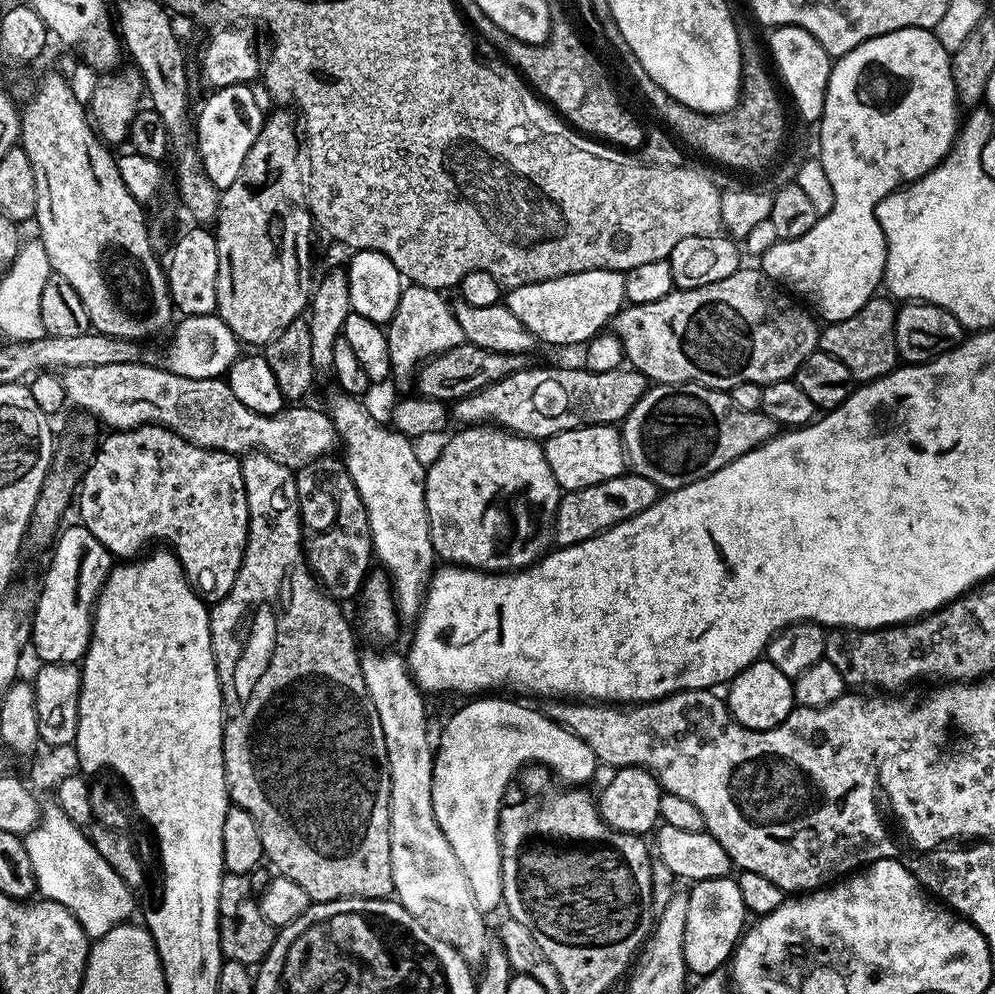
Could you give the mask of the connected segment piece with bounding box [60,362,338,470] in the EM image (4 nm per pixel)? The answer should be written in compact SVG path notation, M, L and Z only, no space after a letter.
M133 362L130 364L111 364L110 366L74 366L73 368L64 368L60 381L62 386L66 386L69 401L80 408L85 408L85 413L91 414L98 418L101 425L109 424L107 427L112 430L122 428L137 428L140 424L160 424L164 428L168 428L171 432L177 432L182 438L186 438L192 444L197 444L203 448L217 448L220 452L230 452L233 454L247 454L253 450L270 453L276 460L282 461L287 468L298 470L304 464L309 464L312 460L318 460L329 455L328 452L332 447L337 447L338 437L336 427L332 425L332 417L327 411L319 412L316 408L300 408L304 406L288 406L283 412L277 412L275 416L263 416L254 410L250 410L246 406L242 406L242 402L238 402L238 398L234 398L234 390L230 390L227 379L217 378L214 380L199 380L198 378L186 378L179 376L173 372L168 372L163 366L156 368L152 364L144 364L145 362Z

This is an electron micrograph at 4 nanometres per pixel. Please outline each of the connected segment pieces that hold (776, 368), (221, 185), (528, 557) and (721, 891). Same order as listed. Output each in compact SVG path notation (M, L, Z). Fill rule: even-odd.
M742 266L734 274L730 274L730 278L722 278L722 282L714 282L710 286L674 290L670 294L666 294L666 298L658 298L658 302L628 304L621 308L617 316L612 317L610 328L622 342L625 361L635 371L641 372L652 384L701 384L707 388L718 388L721 390L731 390L734 386L738 386L738 382L754 382L763 386L770 382L782 382L783 380L793 379L798 366L802 366L802 362L806 362L806 358L810 358L810 354L817 351L821 333L817 317L807 307L797 303L785 289L781 288L776 281L772 280L756 266L752 266L752 268Z
M247 83L215 89L213 96L201 106L200 117L194 120L202 166L219 190L228 188L238 178L238 170L242 170L242 162L246 162L246 154L250 154L250 146L254 146L266 119L266 112L260 109L250 89Z
M486 424L464 426L459 431L457 436L447 437L448 445L433 464L427 465L424 474L426 510L437 557L465 568L479 568L482 572L514 572L529 568L553 543L556 512L562 495L560 484L550 470L550 462L546 462L543 443Z
M728 876L697 880L689 888L692 889L686 892L690 907L684 931L684 961L689 973L697 977L708 976L721 971L731 961L732 953L745 931L746 909L742 902L742 890L738 890L735 879Z

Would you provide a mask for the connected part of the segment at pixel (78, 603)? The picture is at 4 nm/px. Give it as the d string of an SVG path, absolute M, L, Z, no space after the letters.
M73 522L66 528L51 545L52 557L48 560L44 581L38 587L36 609L32 612L30 648L36 651L37 661L45 664L79 665L88 652L92 637L96 597L104 589L108 574L114 567L114 557L83 524Z

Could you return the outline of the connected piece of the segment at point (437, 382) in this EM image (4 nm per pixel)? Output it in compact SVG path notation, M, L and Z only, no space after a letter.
M465 342L438 353L430 360L423 361L414 376L415 391L426 398L455 402L461 400L463 396L481 392L486 386L490 386L510 374L521 372L522 369L529 367L530 360L528 359L529 357L522 352L506 354Z

